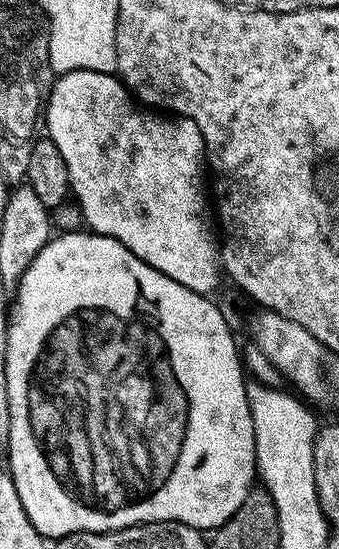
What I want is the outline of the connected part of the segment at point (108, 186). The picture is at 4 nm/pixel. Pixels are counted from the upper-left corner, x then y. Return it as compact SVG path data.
M74 70L62 75L51 86L51 97L48 98L45 107L45 126L47 122L46 137L57 144L57 152L61 152L61 160L65 160L69 180L71 181L70 193L79 201L79 210L83 218L88 222L90 229L96 234L103 234L121 243L133 256L137 256L145 264L149 264L157 272L169 276L169 280L175 280L185 288L189 288L194 294L210 295L211 290L219 286L219 274L221 278L221 242L217 237L217 226L213 221L213 206L209 201L209 190L203 183L203 170L205 174L205 151L201 128L193 124L193 120L178 116L164 116L159 112L152 112L144 108L138 101L133 100L126 86L115 74L102 74L92 70Z

